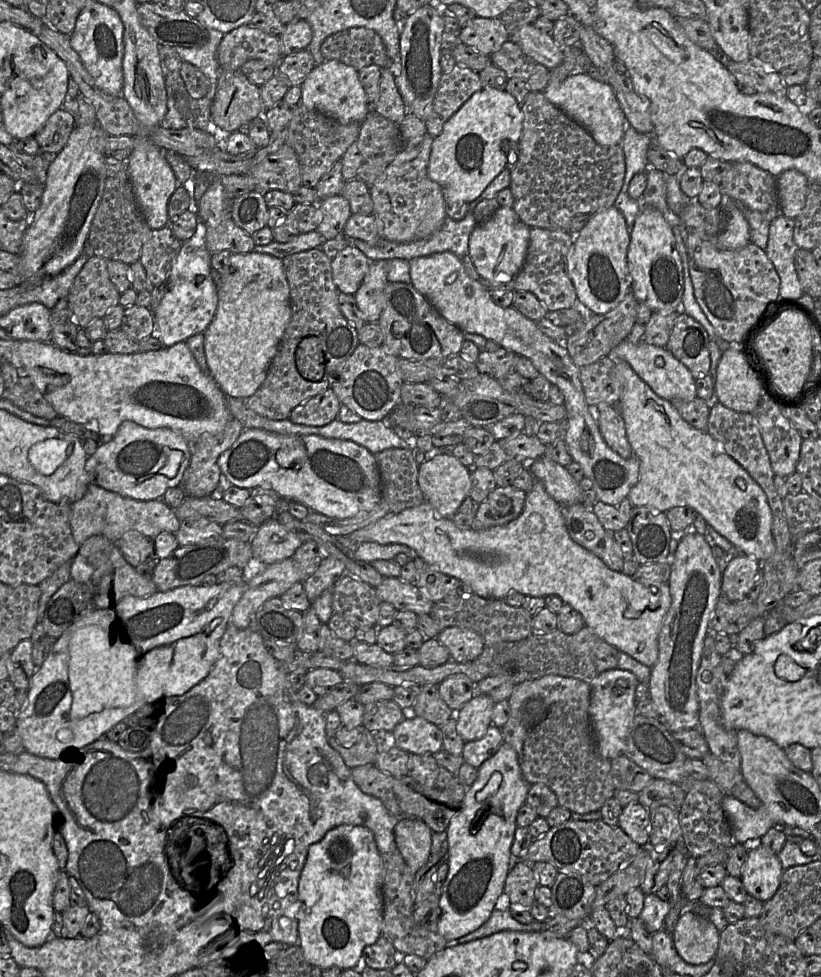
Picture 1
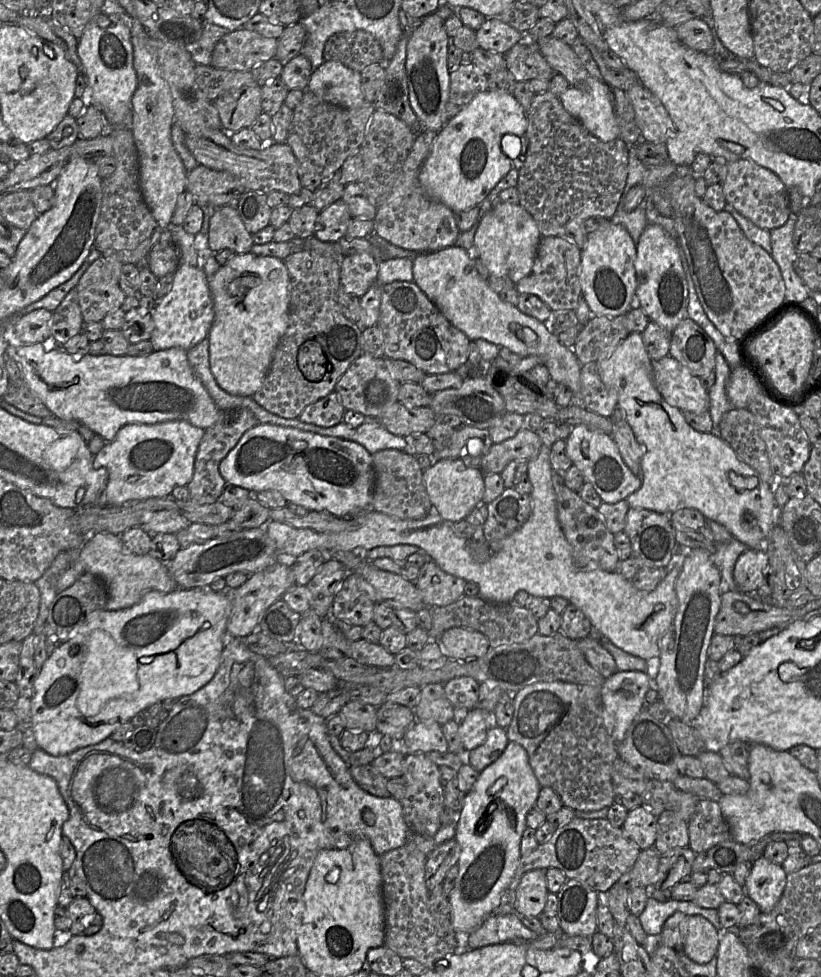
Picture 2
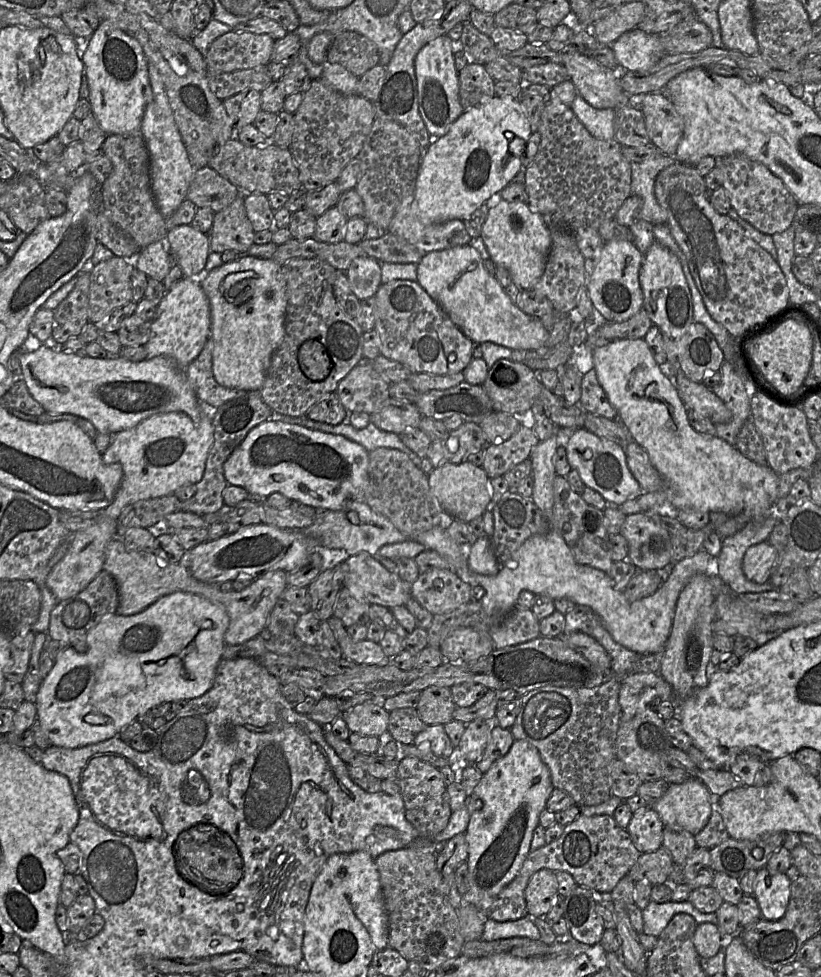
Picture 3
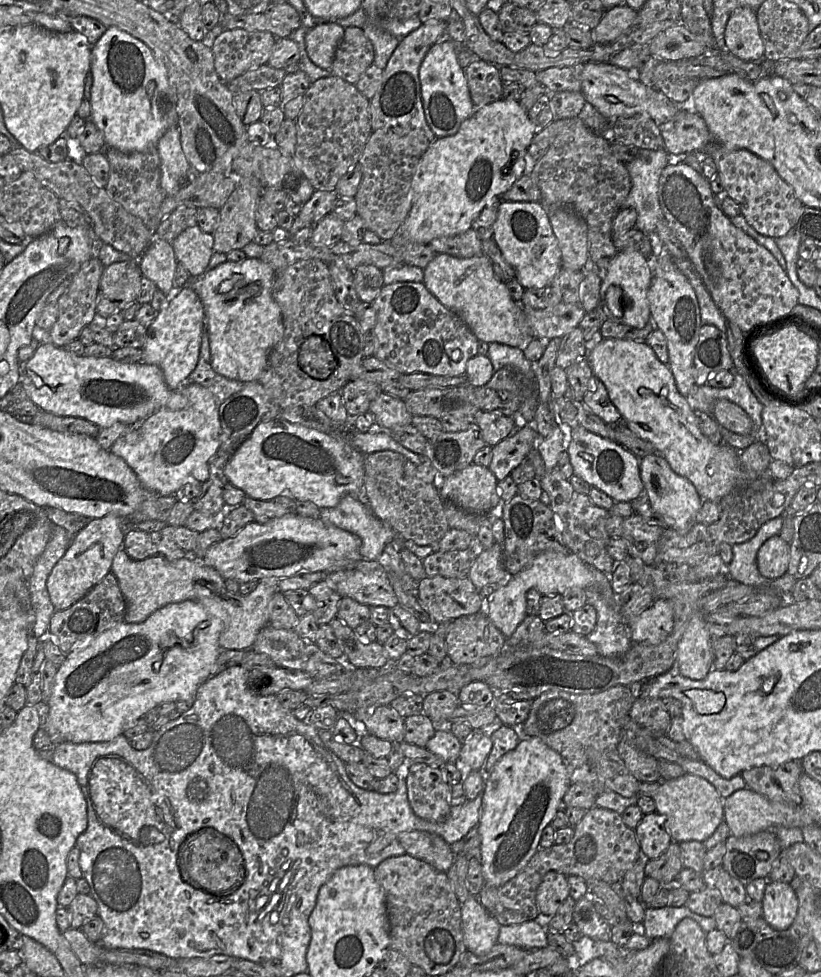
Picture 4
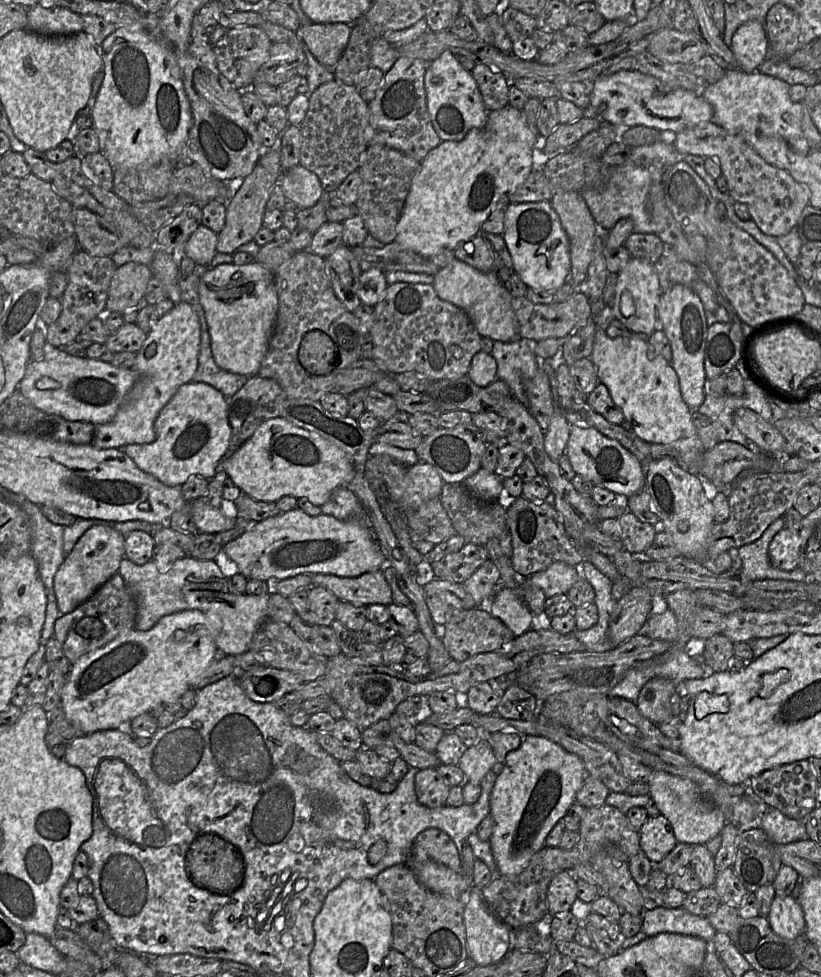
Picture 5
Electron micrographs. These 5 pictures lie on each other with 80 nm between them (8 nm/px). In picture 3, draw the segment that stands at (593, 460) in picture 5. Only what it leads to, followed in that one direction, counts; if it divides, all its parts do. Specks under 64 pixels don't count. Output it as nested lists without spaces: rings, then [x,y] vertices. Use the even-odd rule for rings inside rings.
[[[585,428],[574,429],[567,446],[567,460],[584,484],[600,493],[607,504],[620,506],[629,499],[646,494],[628,468],[624,448],[615,442],[599,437]]]

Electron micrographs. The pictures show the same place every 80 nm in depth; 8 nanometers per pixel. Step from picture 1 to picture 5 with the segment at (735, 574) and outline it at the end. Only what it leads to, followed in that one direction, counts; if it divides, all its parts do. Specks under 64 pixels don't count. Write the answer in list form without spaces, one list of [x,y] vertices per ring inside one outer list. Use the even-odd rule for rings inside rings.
[[[779,531],[769,545],[769,558],[774,567],[792,571],[798,568],[801,538],[799,531]]]

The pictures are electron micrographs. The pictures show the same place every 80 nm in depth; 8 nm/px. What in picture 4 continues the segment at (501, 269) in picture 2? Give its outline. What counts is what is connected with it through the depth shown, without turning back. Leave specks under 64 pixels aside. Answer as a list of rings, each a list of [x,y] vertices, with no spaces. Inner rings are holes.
[[[499,202],[492,238],[505,260],[515,269],[515,277],[525,289],[550,286],[562,268],[558,240],[553,233],[548,212],[541,202]]]

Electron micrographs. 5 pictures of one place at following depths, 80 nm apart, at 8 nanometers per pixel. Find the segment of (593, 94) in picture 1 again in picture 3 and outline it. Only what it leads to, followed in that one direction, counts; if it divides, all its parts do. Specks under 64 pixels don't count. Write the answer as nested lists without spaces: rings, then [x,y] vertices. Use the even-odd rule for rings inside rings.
[[[579,94],[570,108],[593,137],[603,141],[615,138],[614,109],[594,108]]]

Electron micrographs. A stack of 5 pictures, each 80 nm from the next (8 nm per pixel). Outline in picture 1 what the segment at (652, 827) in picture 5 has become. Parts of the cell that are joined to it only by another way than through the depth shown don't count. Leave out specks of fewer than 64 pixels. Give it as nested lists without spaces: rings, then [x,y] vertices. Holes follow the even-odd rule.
[[[639,803],[623,807],[618,819],[618,827],[640,847],[649,846],[650,813],[648,808]]]

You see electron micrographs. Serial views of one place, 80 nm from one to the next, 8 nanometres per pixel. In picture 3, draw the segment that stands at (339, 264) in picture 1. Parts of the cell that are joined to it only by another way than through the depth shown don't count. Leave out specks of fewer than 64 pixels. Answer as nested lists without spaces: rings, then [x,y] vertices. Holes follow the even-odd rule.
[[[369,256],[357,257],[345,273],[360,301],[376,295],[381,285],[381,263],[378,260]]]

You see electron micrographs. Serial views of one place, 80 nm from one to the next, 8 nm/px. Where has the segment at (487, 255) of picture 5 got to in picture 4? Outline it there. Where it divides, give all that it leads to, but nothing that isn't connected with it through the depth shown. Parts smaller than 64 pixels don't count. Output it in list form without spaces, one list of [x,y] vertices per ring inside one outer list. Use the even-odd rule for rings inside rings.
[[[471,228],[455,236],[434,239],[428,245],[437,254],[449,254],[457,258],[483,254],[482,240]]]

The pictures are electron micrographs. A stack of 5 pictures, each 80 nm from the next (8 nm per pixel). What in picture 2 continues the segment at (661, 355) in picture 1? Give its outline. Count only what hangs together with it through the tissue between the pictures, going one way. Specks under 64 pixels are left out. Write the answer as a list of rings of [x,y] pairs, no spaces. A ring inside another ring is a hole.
[[[667,355],[660,360],[653,361],[653,380],[656,388],[671,406],[679,408],[681,411],[702,413],[709,411],[709,393],[702,386],[699,377],[694,376],[691,371],[683,366],[671,355]]]

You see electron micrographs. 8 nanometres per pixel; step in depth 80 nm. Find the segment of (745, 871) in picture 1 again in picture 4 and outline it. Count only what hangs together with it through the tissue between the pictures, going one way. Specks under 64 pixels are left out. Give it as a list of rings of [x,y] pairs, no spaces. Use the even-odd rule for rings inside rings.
[[[768,880],[761,901],[762,917],[776,930],[786,930],[793,923],[798,900],[790,883]]]

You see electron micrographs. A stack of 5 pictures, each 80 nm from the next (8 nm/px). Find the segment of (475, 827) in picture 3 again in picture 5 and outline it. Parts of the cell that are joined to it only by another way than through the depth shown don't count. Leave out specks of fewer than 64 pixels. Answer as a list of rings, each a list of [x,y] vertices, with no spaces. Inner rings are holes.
[[[523,736],[519,748],[510,751],[502,772],[497,776],[490,794],[490,815],[494,821],[492,835],[488,840],[501,876],[518,875],[530,860],[545,846],[545,839],[554,825],[575,804],[577,792],[583,786],[588,773],[580,758],[543,736]]]

